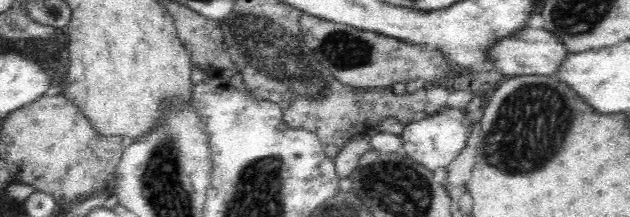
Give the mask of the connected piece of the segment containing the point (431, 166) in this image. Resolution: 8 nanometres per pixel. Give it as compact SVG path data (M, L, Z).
M445 110L441 114L410 122L409 126L404 126L405 129L400 136L401 149L411 160L421 163L430 171L445 168L461 152L461 148L465 144L465 130L467 130L465 124L471 126L471 122L467 122L467 116L463 114L463 110Z

